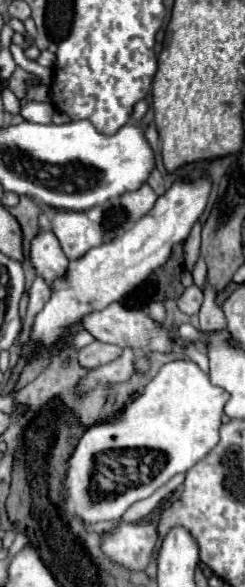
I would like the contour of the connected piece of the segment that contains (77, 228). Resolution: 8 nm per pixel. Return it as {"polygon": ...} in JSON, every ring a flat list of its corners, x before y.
{"polygon":[[57,211,51,217,51,231,59,239,61,249,69,259,79,259,91,247,97,247,103,243,101,227,89,221,85,213]]}

